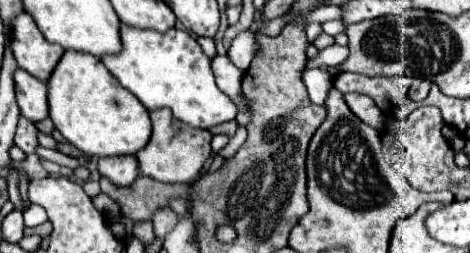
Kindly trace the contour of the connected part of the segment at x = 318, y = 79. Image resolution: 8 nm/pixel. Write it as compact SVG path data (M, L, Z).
M304 68L302 70L302 82L306 84L308 88L308 94L310 94L310 100L314 104L324 104L326 96L328 96L328 90L332 88L332 76L326 74L324 70L310 70L310 68Z

